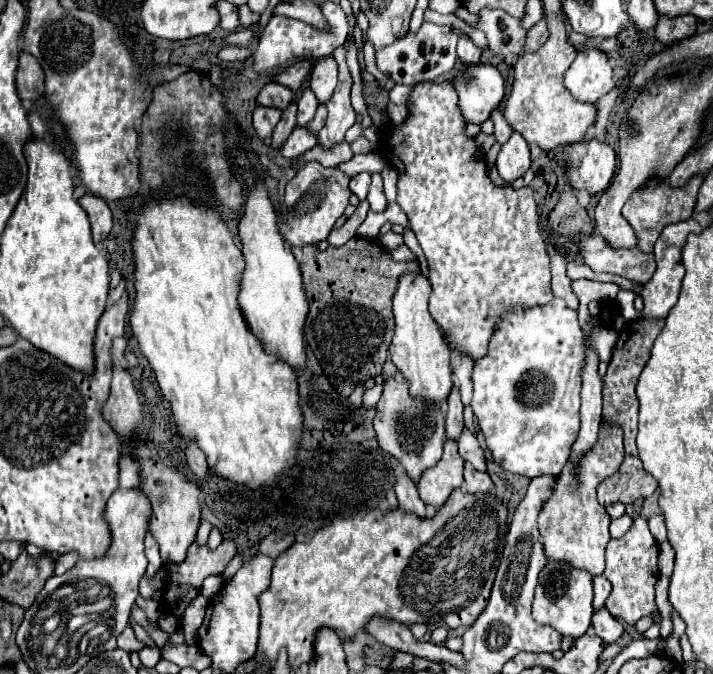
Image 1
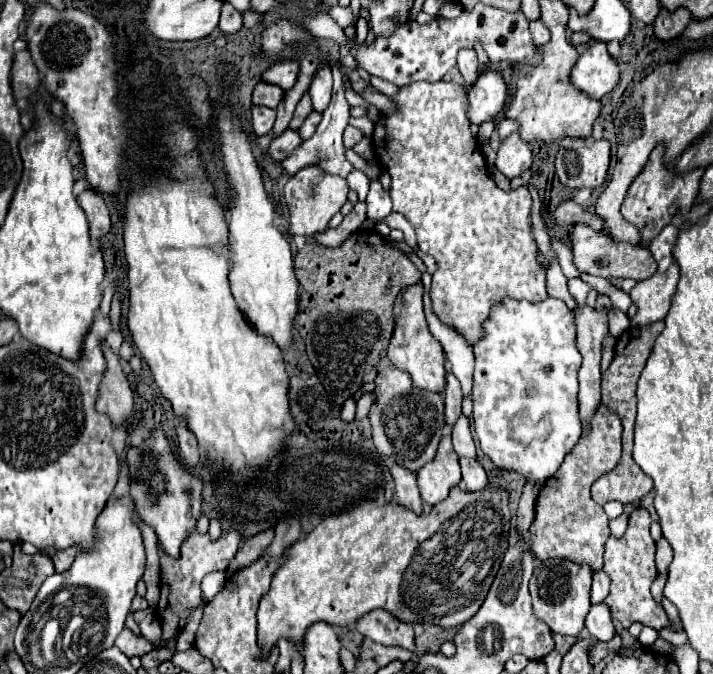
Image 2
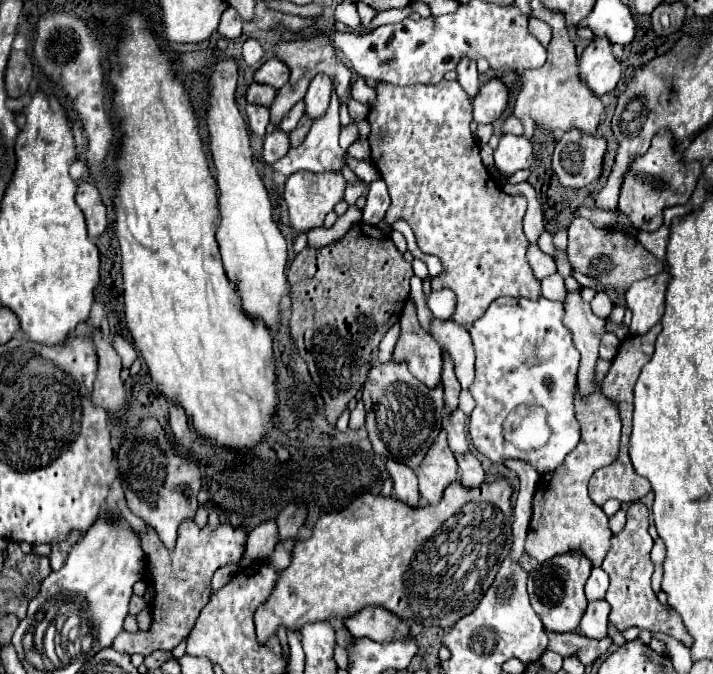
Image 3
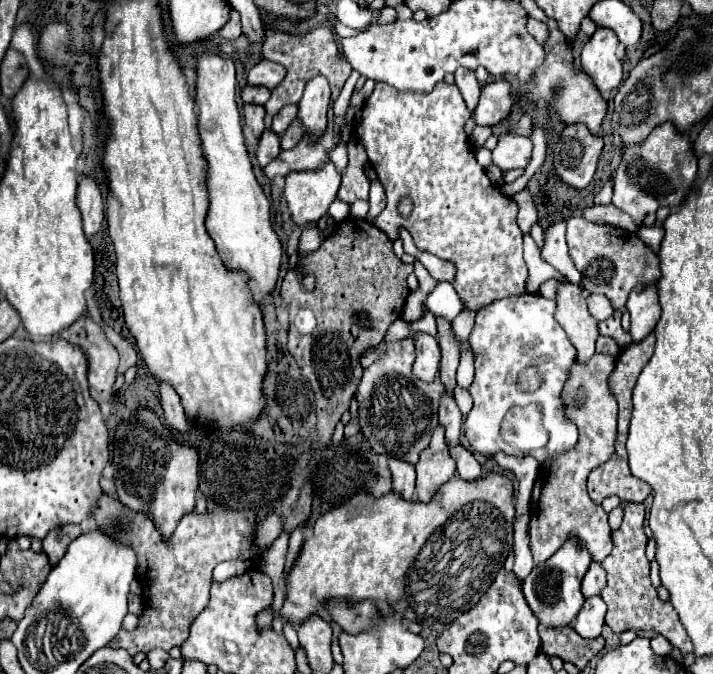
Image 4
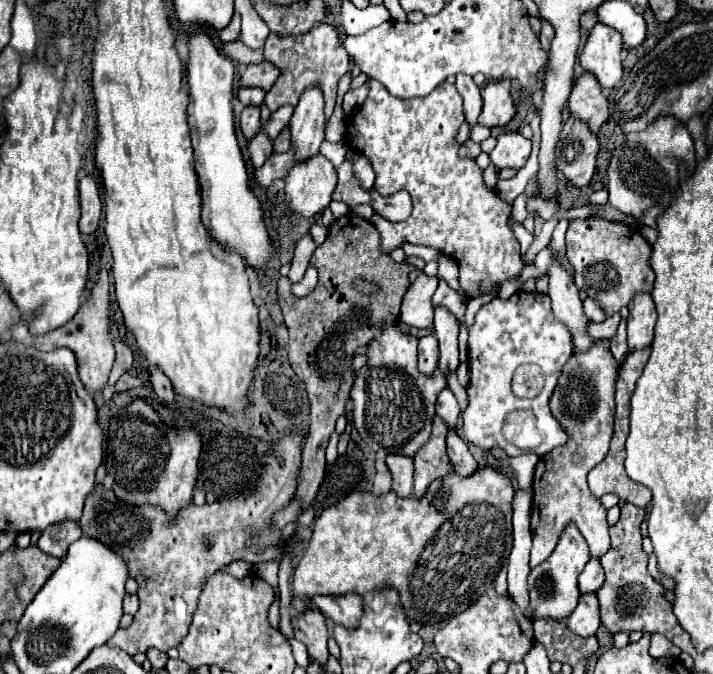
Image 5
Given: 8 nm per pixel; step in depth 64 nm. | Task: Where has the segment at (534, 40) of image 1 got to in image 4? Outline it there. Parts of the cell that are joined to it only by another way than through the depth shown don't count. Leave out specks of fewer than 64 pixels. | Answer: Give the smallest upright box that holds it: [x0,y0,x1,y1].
[528,18,548,44]

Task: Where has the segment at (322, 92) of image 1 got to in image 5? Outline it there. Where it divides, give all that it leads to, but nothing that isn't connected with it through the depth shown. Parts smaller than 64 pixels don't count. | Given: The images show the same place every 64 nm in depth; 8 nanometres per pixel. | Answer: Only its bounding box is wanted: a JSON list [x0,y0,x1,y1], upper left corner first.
[290,86,324,162]

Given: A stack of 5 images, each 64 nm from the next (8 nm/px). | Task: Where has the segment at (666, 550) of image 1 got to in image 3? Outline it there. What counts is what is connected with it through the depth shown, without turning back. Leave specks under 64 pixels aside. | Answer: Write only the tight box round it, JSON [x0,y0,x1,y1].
[650,538,666,565]

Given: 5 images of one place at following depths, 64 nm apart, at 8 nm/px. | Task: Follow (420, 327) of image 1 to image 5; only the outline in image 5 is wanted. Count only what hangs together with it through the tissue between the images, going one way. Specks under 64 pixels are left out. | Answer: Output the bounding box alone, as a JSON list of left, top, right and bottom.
[418,336,438,374]

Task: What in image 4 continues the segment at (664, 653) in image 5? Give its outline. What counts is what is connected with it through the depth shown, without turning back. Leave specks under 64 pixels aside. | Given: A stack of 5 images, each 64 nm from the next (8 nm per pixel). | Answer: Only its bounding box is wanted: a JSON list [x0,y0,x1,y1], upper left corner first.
[650,636,673,657]

